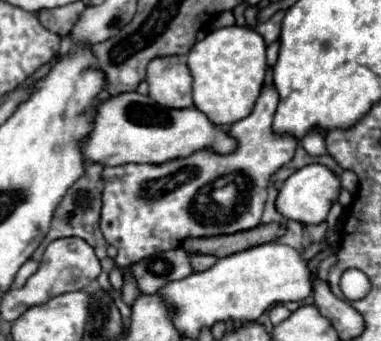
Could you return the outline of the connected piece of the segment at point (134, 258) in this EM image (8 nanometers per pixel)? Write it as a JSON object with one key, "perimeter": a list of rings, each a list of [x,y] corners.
{"perimeter":[[[264,87],[260,99],[256,101],[254,111],[230,125],[228,135],[236,139],[236,149],[228,155],[214,153],[210,149],[202,149],[184,159],[172,159],[162,165],[120,165],[106,167],[102,173],[104,191],[102,191],[102,219],[100,229],[104,239],[118,249],[116,263],[128,267],[146,259],[160,251],[178,249],[180,243],[188,237],[216,237],[216,235],[232,235],[238,231],[248,231],[260,223],[270,177],[286,165],[296,149],[296,139],[290,135],[274,135],[272,119],[276,111],[278,95],[274,87]]]}

